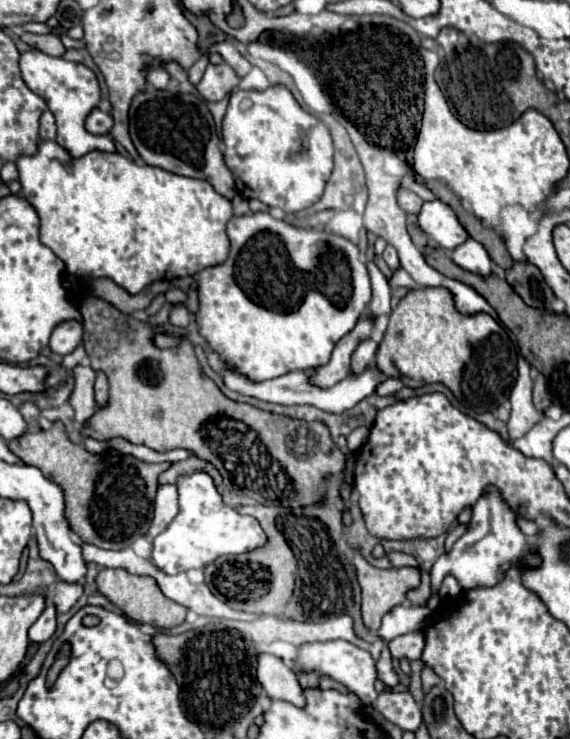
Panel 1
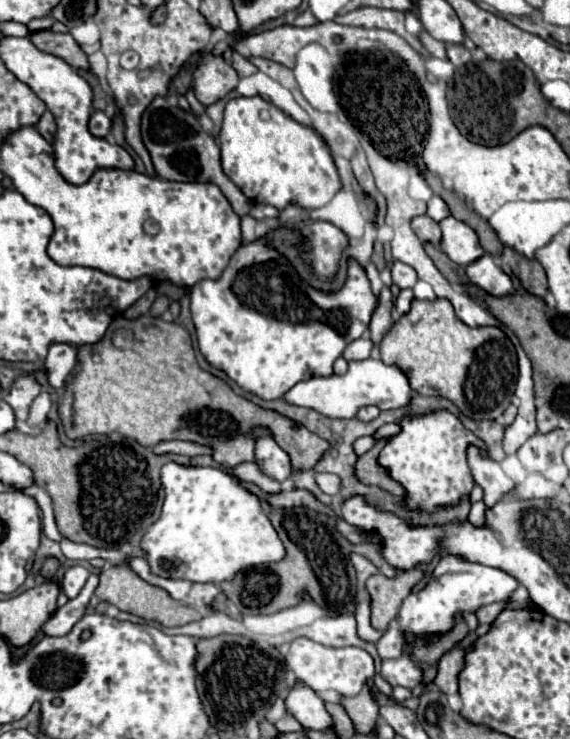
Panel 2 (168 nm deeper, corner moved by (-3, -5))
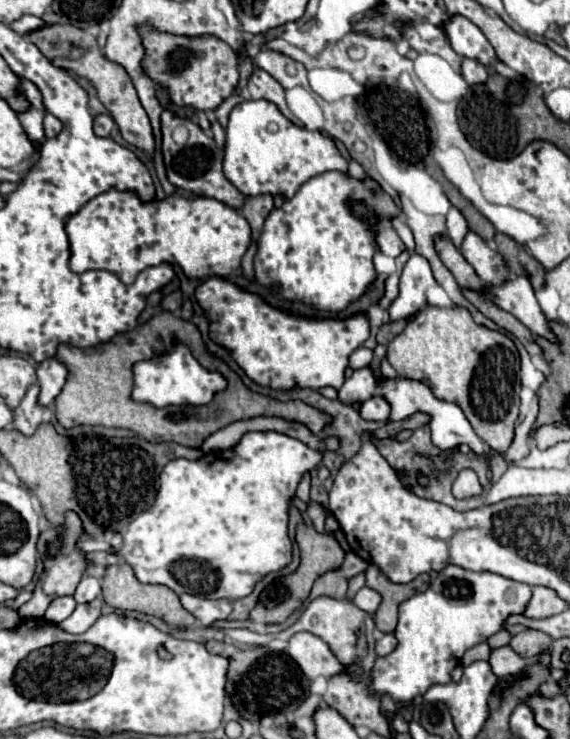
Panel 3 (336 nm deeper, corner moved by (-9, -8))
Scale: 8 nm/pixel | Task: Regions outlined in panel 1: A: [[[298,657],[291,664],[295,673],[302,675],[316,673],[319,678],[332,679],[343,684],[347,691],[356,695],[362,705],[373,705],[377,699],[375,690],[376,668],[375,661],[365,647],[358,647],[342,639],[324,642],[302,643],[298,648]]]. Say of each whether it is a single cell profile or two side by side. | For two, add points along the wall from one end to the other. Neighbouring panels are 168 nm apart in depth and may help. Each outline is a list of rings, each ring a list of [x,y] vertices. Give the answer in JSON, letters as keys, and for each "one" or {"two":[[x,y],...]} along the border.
{"A":"one"}

